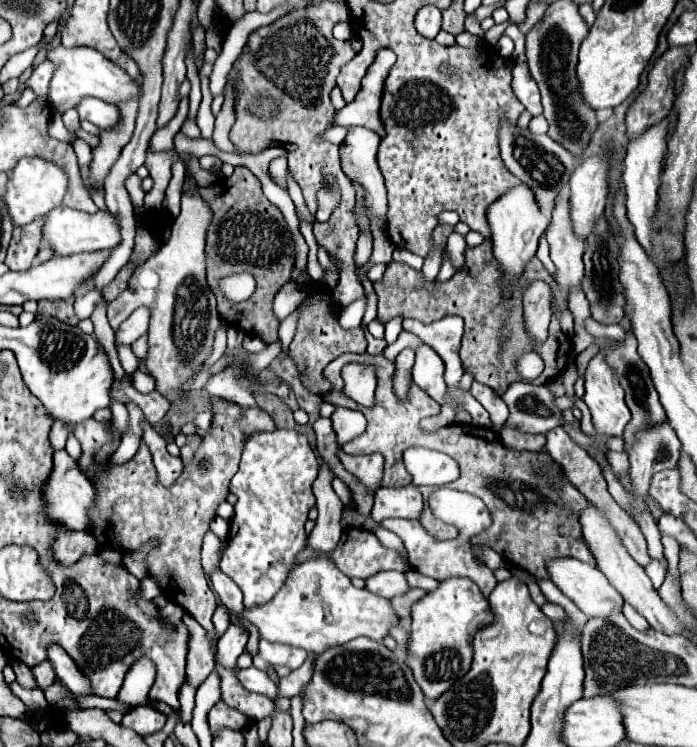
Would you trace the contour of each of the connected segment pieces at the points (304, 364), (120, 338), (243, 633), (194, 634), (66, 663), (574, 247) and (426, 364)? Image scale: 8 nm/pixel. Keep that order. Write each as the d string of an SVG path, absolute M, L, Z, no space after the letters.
M317 288L315 292L311 292L311 296L315 298L315 302L305 302L305 310L299 316L297 322L297 334L293 338L293 342L289 344L289 358L293 360L293 364L297 366L301 378L301 384L311 390L313 394L325 394L327 390L331 390L331 384L323 378L323 368L333 362L337 356L345 354L345 352L355 352L355 354L363 354L367 348L365 342L365 334L361 328L353 328L353 330L343 330L337 322L337 310L335 310L335 302L331 304L331 296L327 290Z
M141 306L137 308L119 328L117 332L117 342L121 344L133 344L139 336L143 336L149 328L149 308Z
M231 624L227 632L219 638L217 662L221 662L225 668L235 668L237 658L245 652L247 640L249 640L249 632L237 624Z
M189 614L183 616L183 622L187 624L187 628L191 632L185 680L193 688L199 688L203 684L203 680L213 672L215 660L213 660L213 652L211 652L211 644L209 644L207 632Z
M51 646L49 648L49 660L53 662L55 674L57 678L73 692L73 694L91 694L89 692L89 678L85 678L85 674L81 674L81 670L77 670L77 666L73 666L73 660L67 658L65 650L59 646Z
M569 198L557 200L545 238L549 242L551 260L557 268L557 274L555 274L557 284L565 290L569 290L571 286L581 288L585 240L573 234L573 226L569 218Z
M421 344L415 350L415 366L413 366L413 382L423 388L431 398L443 398L447 394L447 386L443 380L441 358L431 346Z

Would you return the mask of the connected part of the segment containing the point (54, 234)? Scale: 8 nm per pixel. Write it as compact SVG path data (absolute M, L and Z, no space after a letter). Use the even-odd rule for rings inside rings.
M59 206L53 210L53 214L47 216L47 222L43 226L43 242L53 246L55 254L79 254L79 252L95 252L103 248L113 248L121 242L119 222L109 214L109 210L97 210L97 214L87 214L81 210Z

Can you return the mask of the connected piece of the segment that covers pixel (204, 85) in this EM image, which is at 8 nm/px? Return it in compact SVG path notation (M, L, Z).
M201 78L201 90L203 90L203 102L201 102L201 108L197 112L197 126L201 128L203 138L211 138L215 116L211 112L211 100L213 98L209 92L209 78Z

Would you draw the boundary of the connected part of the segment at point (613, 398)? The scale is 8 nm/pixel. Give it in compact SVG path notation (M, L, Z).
M601 354L591 358L585 372L585 404L591 410L593 426L601 436L623 436L623 430L631 418L623 400L623 388L619 386L613 370L605 364Z

